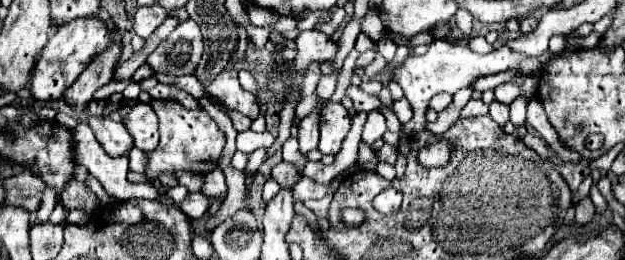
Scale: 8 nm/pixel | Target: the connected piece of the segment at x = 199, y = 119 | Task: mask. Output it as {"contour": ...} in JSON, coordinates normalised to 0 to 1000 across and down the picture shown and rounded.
{"contour":[[[245,377],[245,423],[258,454],[254,469],[254,508],[258,538],[254,562],[235,592],[238,631],[235,631],[235,685],[248,692],[261,662],[283,662],[283,654],[299,654],[309,669],[331,669],[350,631],[350,600],[360,562],[360,515],[350,500],[344,462],[325,423],[299,423],[280,385],[254,385]]]}

